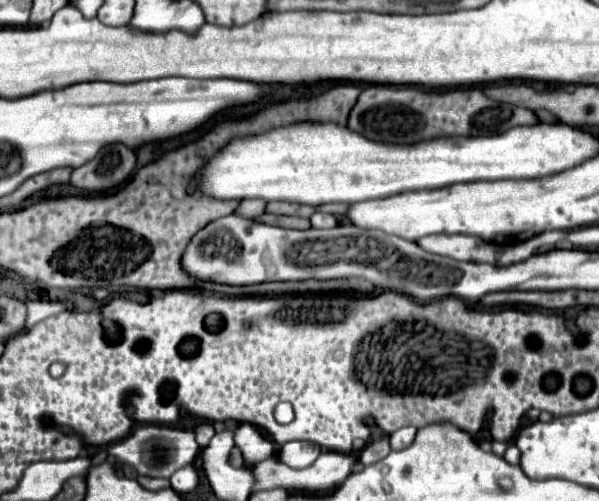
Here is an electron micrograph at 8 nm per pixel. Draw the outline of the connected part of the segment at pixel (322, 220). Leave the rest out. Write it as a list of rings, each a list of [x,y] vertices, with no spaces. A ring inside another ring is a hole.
[[[314,213],[310,217],[310,221],[312,221],[312,227],[318,227],[318,229],[328,229],[328,227],[338,225],[338,219],[334,215],[326,215],[326,213]]]

